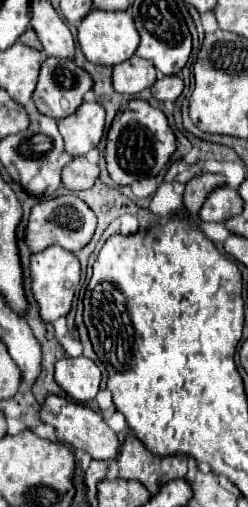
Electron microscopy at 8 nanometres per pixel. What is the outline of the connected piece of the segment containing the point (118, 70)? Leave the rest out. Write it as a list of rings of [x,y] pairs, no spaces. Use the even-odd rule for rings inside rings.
[[[133,56],[113,66],[113,88],[121,94],[137,94],[155,82],[157,70],[143,58]]]

